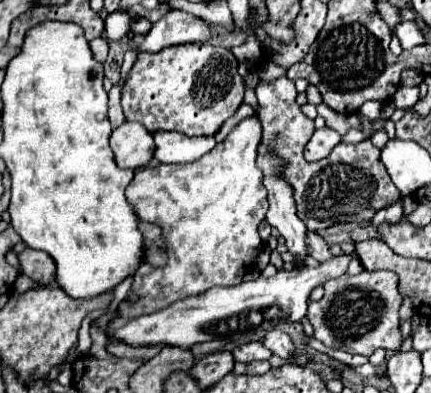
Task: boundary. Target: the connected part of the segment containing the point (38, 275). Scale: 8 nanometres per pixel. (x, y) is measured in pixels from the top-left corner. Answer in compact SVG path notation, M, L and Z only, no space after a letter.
M25 249L17 257L19 257L21 273L27 275L29 279L37 281L39 285L47 285L55 281L55 263L43 251Z

